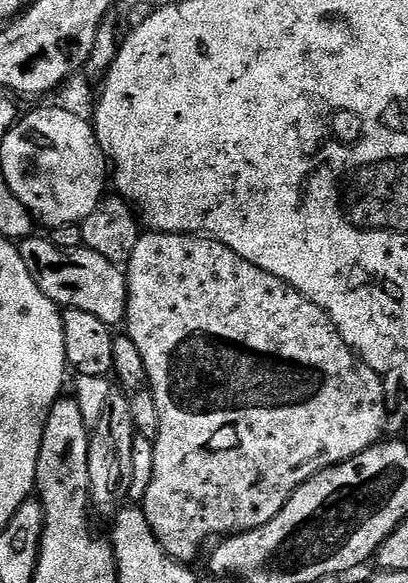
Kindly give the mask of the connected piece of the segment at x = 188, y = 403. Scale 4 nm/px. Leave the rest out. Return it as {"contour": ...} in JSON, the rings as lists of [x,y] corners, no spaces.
{"contour":[[[142,233],[127,267],[129,283],[129,308],[125,313],[124,329],[127,337],[139,348],[143,356],[143,368],[147,368],[149,387],[155,396],[155,408],[159,408],[159,432],[153,443],[155,448],[155,476],[145,489],[143,509],[147,524],[151,524],[155,540],[177,562],[193,564],[205,545],[230,534],[242,534],[255,528],[263,528],[291,500],[293,493],[319,472],[329,470],[341,462],[351,460],[377,445],[386,437],[385,425],[389,422],[389,402],[385,399],[382,375],[376,374],[357,353],[339,336],[335,324],[323,308],[305,298],[291,284],[255,268],[243,256],[231,252],[222,242],[199,234]]]}

